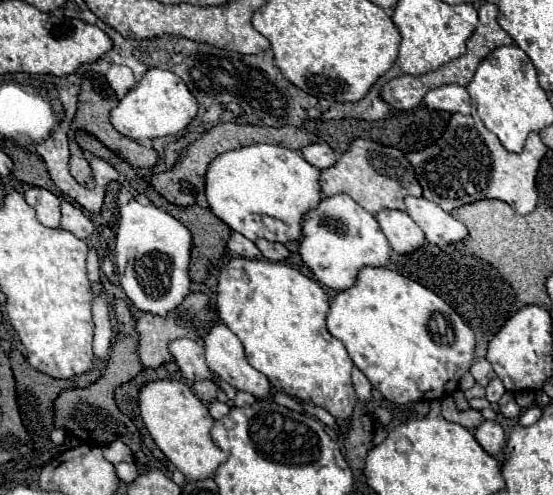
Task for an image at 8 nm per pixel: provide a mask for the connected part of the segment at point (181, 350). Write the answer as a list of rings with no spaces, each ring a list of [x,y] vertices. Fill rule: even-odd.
[[[175,339],[169,343],[169,353],[173,355],[181,375],[193,383],[193,381],[212,379],[212,371],[207,367],[205,351],[191,339]]]

